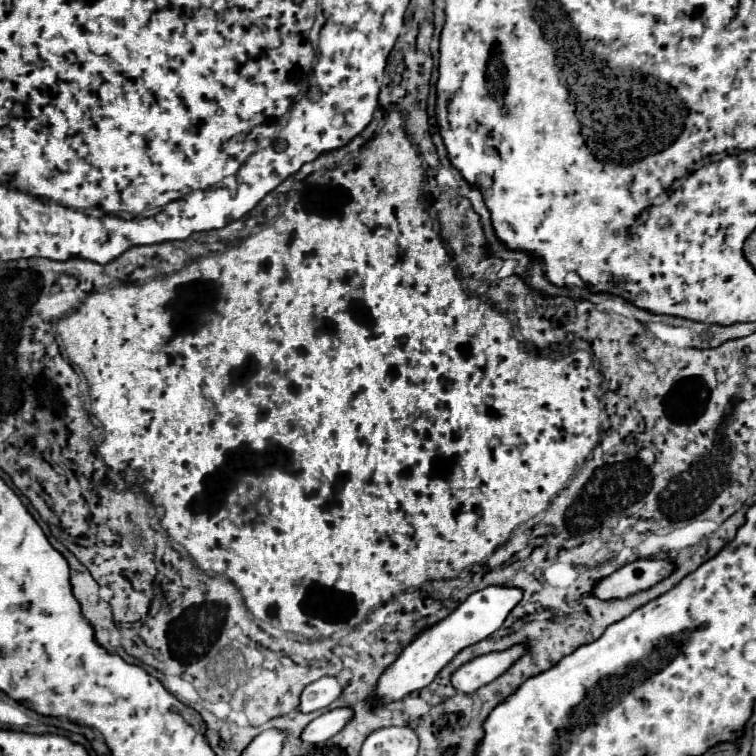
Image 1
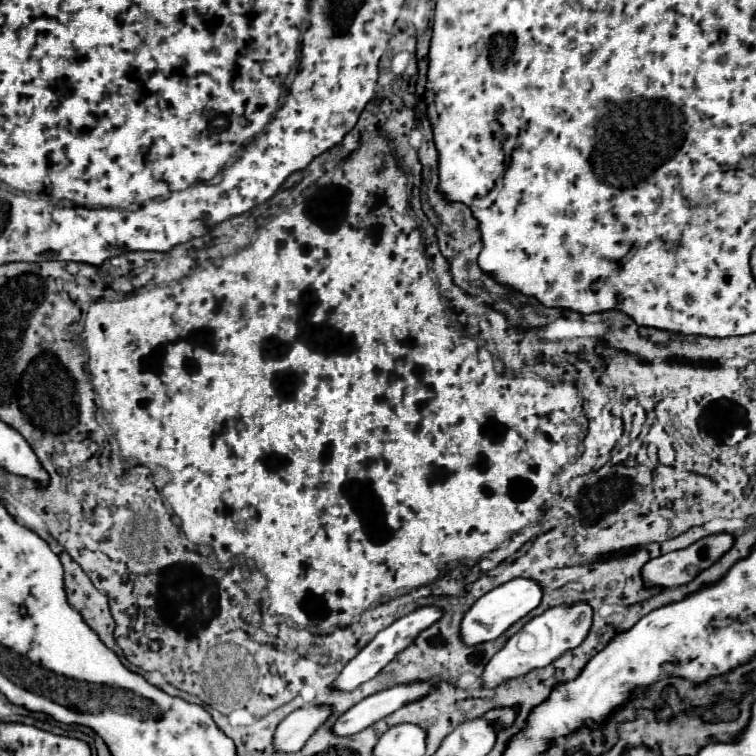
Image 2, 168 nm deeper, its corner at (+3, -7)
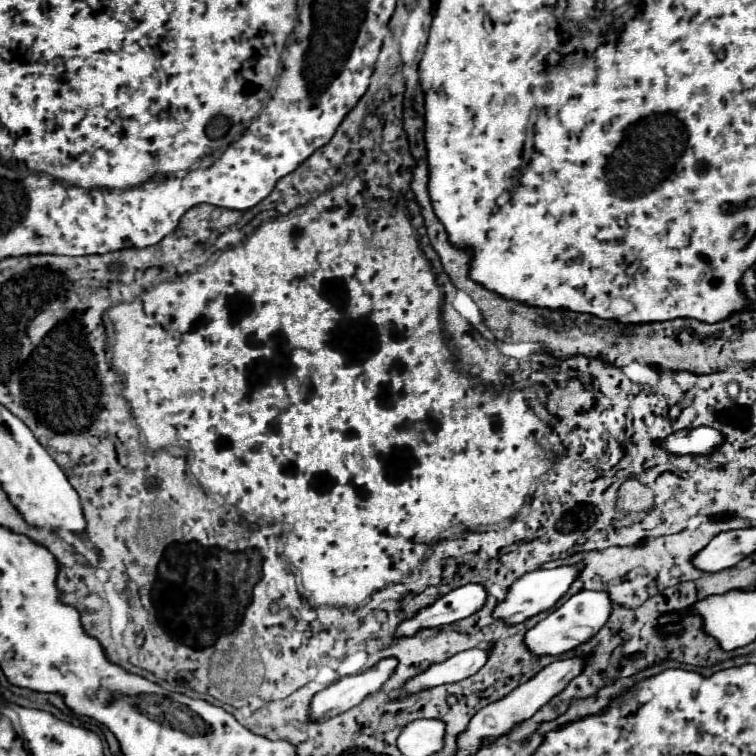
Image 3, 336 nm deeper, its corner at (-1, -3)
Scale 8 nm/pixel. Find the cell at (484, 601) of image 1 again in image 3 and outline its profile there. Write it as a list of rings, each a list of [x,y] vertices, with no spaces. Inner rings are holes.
[[[574,563],[574,565],[562,565],[556,569],[538,569],[532,573],[522,575],[518,581],[514,581],[514,585],[506,591],[506,597],[496,605],[494,609],[494,617],[504,619],[506,623],[514,625],[514,623],[522,623],[532,615],[538,615],[542,611],[548,611],[556,605],[558,599],[562,599],[566,595],[566,591],[570,589],[570,585],[578,579],[578,575],[582,573],[584,563]]]

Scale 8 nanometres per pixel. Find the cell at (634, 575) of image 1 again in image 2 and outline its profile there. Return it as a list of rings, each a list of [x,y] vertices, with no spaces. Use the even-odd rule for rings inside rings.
[[[718,533],[718,535],[708,535],[696,543],[692,543],[686,549],[680,551],[672,551],[666,555],[660,555],[656,559],[650,559],[644,567],[642,567],[642,583],[646,583],[646,587],[660,587],[660,589],[670,589],[670,587],[678,587],[684,583],[690,583],[700,571],[708,569],[712,563],[716,563],[734,543],[734,537],[728,533]]]

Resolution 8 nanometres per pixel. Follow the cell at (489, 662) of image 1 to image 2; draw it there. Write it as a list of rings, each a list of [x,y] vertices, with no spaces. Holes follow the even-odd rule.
[[[576,603],[572,607],[560,605],[560,607],[552,607],[546,613],[534,617],[532,621],[528,621],[514,637],[510,637],[510,641],[504,645],[504,649],[500,649],[484,667],[480,681],[484,687],[498,687],[498,683],[504,683],[506,679],[512,677],[520,677],[526,675],[532,669],[538,667],[546,667],[550,665],[554,659],[558,659],[564,651],[578,647],[592,625],[592,607],[588,603]]]

